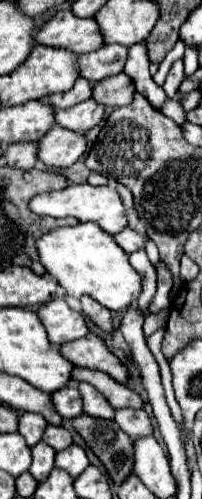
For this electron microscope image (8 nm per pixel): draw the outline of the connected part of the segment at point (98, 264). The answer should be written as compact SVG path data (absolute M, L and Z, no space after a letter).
M97 223L59 227L43 235L37 249L47 273L67 291L67 297L91 295L109 311L121 311L133 305L143 289L143 275L131 267L129 255L117 245L113 235L103 231Z

